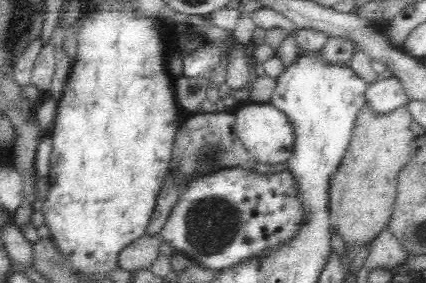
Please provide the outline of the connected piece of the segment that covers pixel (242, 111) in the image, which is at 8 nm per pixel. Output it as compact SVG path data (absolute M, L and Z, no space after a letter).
M252 103L233 112L236 118L236 131L245 148L257 163L276 165L287 163L293 154L295 133L294 126L287 115L269 103Z

